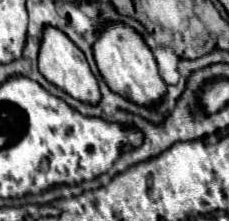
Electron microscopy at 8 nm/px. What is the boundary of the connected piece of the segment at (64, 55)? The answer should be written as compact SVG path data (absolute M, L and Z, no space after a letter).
M51 25L43 27L43 39L41 39L41 49L39 49L39 71L47 81L55 83L57 87L67 91L75 99L81 99L87 103L97 103L101 99L97 79L91 73L91 67L83 51L57 27L51 27Z

